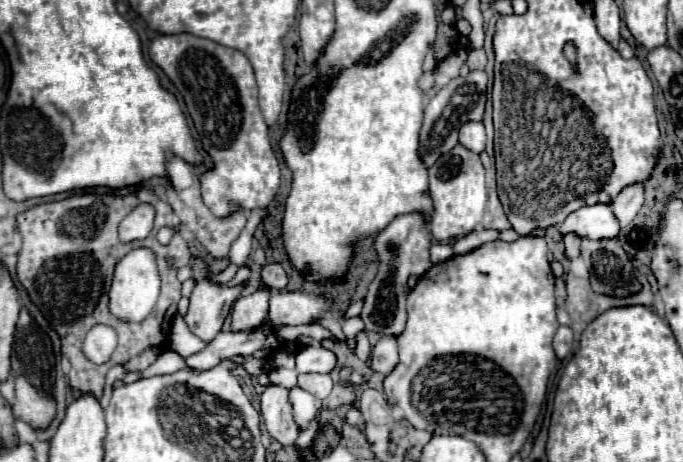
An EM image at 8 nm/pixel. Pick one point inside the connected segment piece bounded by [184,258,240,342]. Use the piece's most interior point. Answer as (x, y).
(209, 304)

